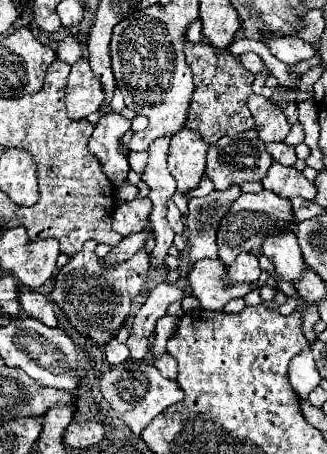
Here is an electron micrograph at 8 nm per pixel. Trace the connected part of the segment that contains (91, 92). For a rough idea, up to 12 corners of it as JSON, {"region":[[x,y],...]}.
{"region":[[87,59],[71,65],[65,87],[67,115],[73,121],[99,111],[103,87]]}

